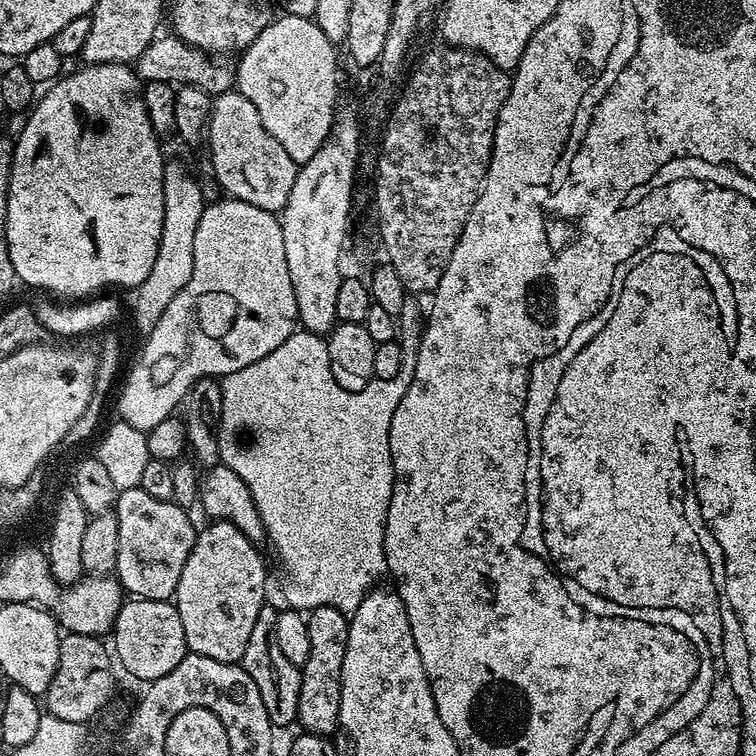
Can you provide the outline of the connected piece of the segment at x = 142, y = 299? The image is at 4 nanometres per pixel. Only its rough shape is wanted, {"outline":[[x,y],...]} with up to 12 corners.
{"outline":[[164,166],[158,258],[134,289],[132,320],[154,330],[194,274],[204,189]]}

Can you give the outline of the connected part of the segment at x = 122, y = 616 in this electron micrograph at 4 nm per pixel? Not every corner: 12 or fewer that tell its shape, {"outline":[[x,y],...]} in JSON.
{"outline":[[125,599],[110,644],[151,682],[189,655],[172,600]]}

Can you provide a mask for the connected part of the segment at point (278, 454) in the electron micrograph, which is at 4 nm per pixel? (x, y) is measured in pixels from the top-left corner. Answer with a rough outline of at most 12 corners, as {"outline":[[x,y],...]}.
{"outline":[[297,330],[240,370],[220,463],[289,609],[385,575],[403,387]]}

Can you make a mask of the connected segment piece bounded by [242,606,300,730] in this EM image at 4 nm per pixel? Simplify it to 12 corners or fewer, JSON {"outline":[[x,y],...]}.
{"outline":[[275,607],[254,622],[242,666],[273,729],[297,723],[300,669],[278,650]]}

